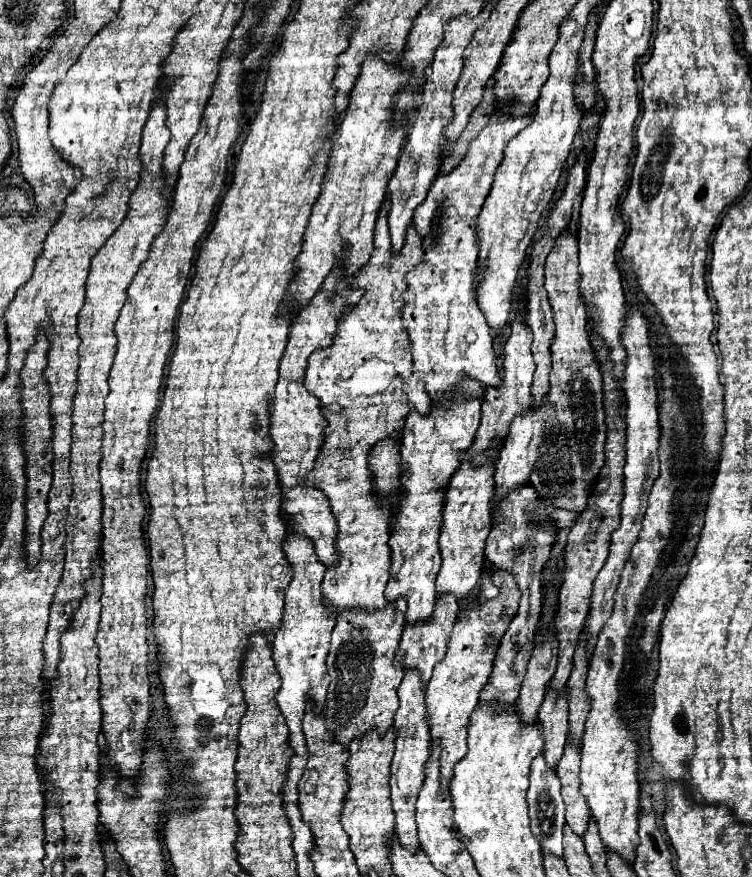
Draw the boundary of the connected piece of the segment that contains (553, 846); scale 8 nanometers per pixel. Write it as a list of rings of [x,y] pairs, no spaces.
[[[538,753],[530,765],[530,787],[528,787],[528,807],[530,807],[530,827],[544,849],[562,857],[562,827],[564,827],[564,801],[560,795],[560,779],[556,771],[548,771],[544,755]]]

